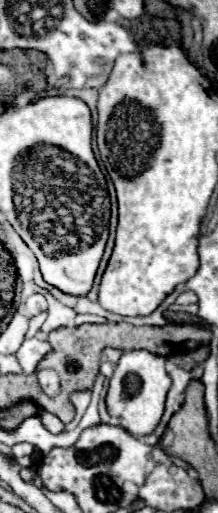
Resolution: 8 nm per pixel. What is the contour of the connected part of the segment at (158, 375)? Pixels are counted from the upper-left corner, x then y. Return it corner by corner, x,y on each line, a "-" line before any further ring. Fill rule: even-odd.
128,351
120,357
114,369
106,395
108,415
114,417
118,425
134,437
150,435
164,413
164,401
170,389
170,377
164,369
164,363
166,363
164,357
152,355
148,351

